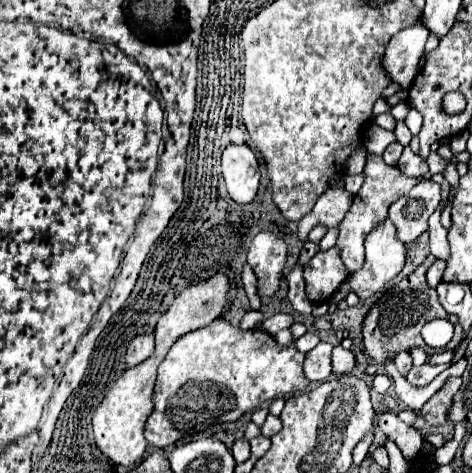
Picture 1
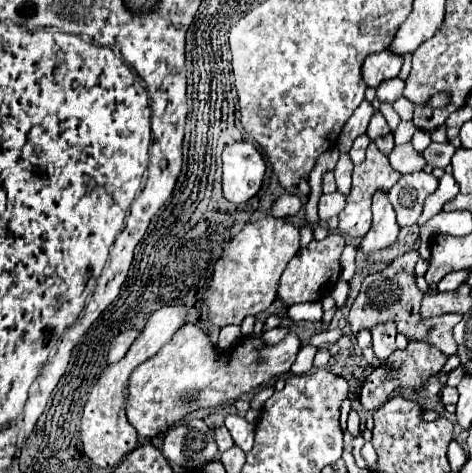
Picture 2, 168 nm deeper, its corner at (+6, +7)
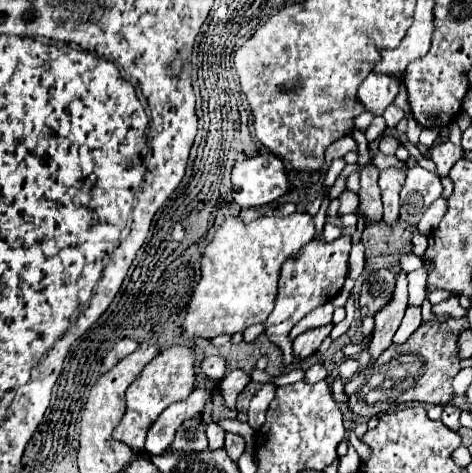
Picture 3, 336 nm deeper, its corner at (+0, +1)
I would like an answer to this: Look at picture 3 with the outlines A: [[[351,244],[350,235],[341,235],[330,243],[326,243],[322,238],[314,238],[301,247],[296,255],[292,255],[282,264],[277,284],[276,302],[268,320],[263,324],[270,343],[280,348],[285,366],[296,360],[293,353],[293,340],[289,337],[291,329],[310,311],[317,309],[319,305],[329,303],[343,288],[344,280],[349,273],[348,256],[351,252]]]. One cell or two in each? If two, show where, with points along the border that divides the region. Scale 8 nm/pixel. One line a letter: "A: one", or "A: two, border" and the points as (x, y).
A: one

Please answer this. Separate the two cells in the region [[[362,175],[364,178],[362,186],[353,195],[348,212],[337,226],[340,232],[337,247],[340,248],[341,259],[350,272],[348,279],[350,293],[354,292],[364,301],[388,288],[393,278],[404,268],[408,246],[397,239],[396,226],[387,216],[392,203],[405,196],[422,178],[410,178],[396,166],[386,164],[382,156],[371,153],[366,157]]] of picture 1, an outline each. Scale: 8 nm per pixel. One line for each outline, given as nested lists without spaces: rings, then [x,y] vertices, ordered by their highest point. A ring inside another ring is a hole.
[[[368,153],[366,157],[366,165],[362,172],[363,183],[358,192],[353,195],[353,202],[344,215],[341,224],[337,226],[339,230],[339,236],[337,241],[337,247],[341,250],[341,259],[343,260],[346,269],[350,272],[350,275],[361,268],[365,262],[365,239],[370,234],[377,224],[381,224],[382,221],[388,216],[389,208],[393,202],[405,196],[409,190],[412,190],[416,184],[420,183],[421,179],[410,178],[403,174],[399,168],[386,164],[382,159],[382,156],[375,156]]]
[[[386,217],[381,224],[377,224],[375,228],[370,231],[370,234],[368,234],[368,237],[365,239],[365,262],[361,268],[349,275],[348,279],[350,293],[354,292],[354,294],[357,294],[360,300],[364,301],[379,291],[388,288],[393,278],[404,268],[408,246],[397,239],[396,231],[396,226],[392,220]]]

